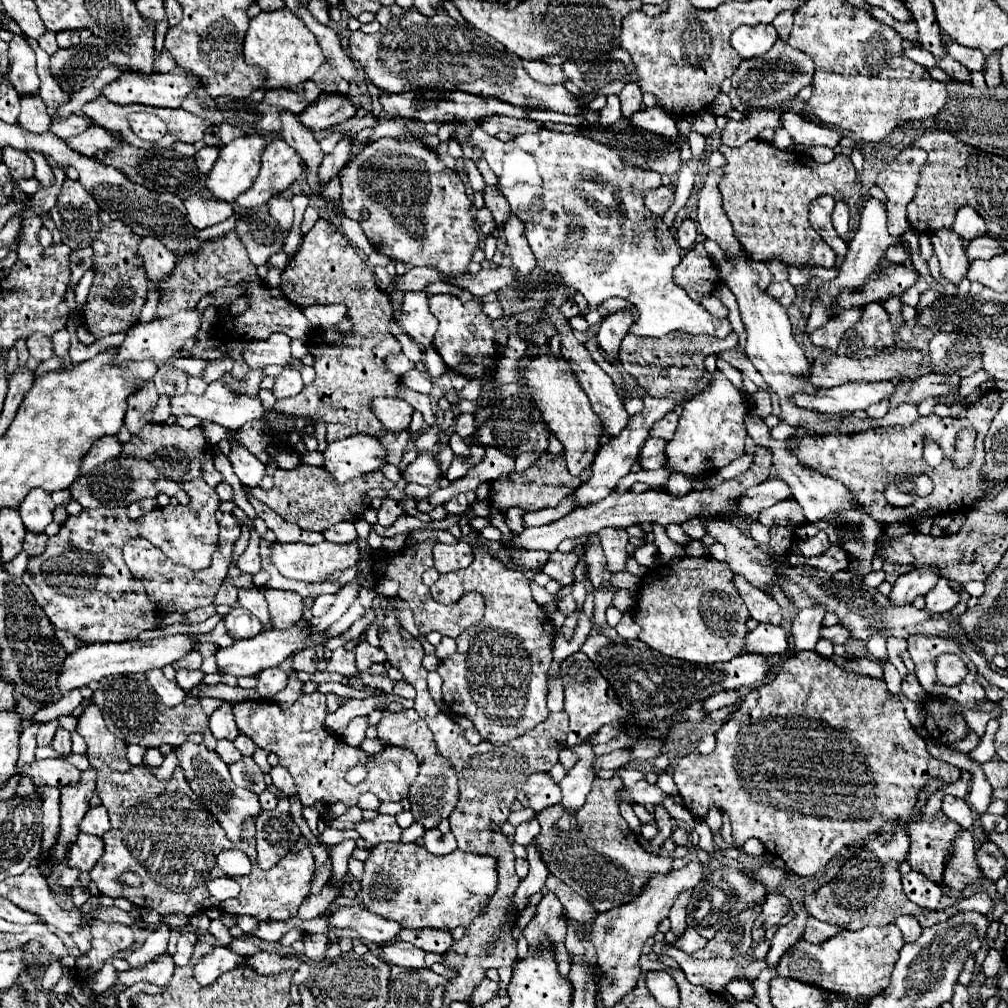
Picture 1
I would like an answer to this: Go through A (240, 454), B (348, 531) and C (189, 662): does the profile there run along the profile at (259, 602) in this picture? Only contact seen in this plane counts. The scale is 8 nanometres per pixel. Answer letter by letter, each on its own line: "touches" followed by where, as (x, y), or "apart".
A: apart
B: apart
C: apart

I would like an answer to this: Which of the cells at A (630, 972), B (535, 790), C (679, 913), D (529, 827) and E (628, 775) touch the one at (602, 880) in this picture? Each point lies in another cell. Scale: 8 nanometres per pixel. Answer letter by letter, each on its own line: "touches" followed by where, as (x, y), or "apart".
A: touches (639, 893)
B: touches (548, 806)
C: apart
D: touches (540, 827)
E: touches (621, 780)

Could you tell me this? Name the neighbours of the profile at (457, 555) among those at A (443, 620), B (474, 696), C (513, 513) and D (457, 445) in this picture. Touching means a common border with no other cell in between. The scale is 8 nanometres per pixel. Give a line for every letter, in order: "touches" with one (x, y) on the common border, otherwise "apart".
A: touches (432, 553)
B: touches (463, 567)
C: apart
D: apart

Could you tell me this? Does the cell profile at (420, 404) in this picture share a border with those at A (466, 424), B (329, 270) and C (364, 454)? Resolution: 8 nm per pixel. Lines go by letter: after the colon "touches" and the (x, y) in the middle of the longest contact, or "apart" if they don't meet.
A: apart
B: touches (397, 389)
C: apart

